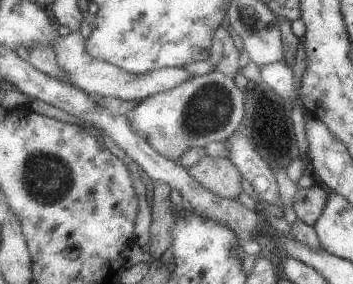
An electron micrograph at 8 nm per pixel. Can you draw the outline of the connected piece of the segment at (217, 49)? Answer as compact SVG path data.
M227 24L222 26L215 37L213 55L209 59L209 63L214 70L235 77L243 71L241 55Z

